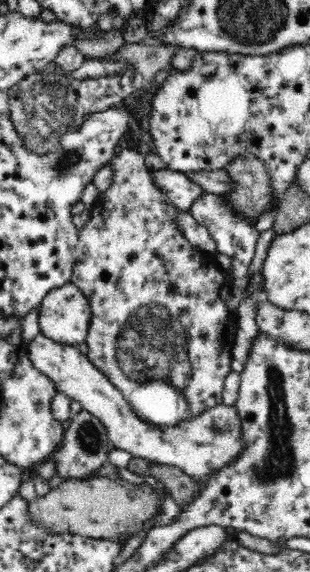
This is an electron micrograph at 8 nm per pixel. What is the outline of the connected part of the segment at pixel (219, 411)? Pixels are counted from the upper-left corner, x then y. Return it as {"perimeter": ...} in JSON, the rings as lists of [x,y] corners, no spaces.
{"perimeter":[[[41,331],[28,342],[27,352],[33,366],[52,381],[59,393],[78,402],[84,412],[99,419],[115,449],[157,464],[179,467],[203,486],[208,474],[235,459],[243,448],[239,415],[233,406],[215,406],[197,419],[177,425],[148,424],[138,418],[124,395],[95,367],[90,356],[79,350],[78,345],[59,343]]]}

